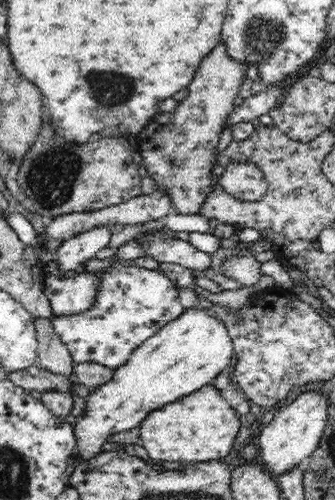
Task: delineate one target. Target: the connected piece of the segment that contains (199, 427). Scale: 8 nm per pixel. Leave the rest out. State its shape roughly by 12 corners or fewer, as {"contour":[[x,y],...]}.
{"contour":[[214,384],[140,424],[154,462],[230,453],[241,423]]}

